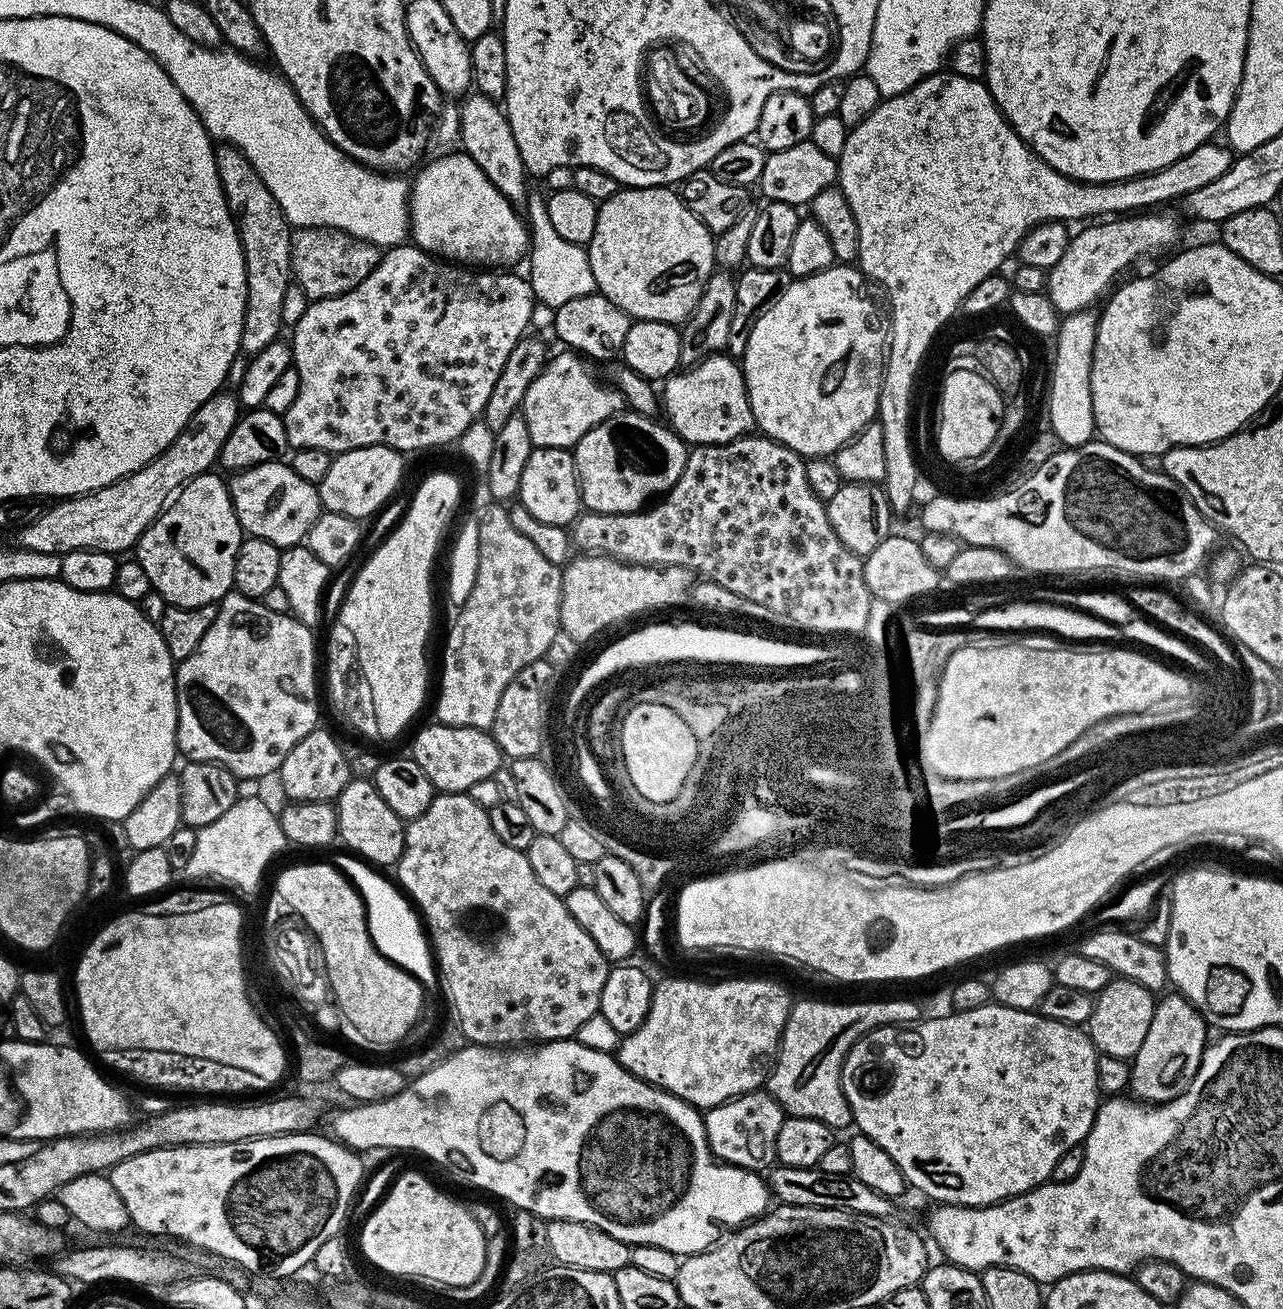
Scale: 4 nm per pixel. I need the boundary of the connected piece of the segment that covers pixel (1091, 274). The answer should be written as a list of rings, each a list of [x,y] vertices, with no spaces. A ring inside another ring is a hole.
[[[1168,210],[1124,214],[1103,222],[1092,222],[1084,227],[1088,226],[1089,228],[1082,229],[1077,236],[1075,233],[1069,239],[1066,254],[1062,254],[1062,258],[1058,258],[1058,266],[1054,266],[1046,274],[1046,295],[1048,301],[1056,307],[1057,313],[1067,314],[1091,309],[1092,303],[1100,295],[1103,297],[1131,264],[1138,263],[1143,256],[1156,256],[1164,251],[1167,253],[1175,249],[1175,244],[1180,240],[1180,224]]]

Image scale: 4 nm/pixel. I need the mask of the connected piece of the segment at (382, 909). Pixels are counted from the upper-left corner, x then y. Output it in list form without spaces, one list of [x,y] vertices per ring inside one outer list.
[[[362,876],[358,891],[364,898],[364,906],[368,913],[368,932],[376,949],[392,963],[409,972],[425,989],[431,990],[438,984],[438,969],[434,963],[434,953],[430,941],[423,928],[415,928],[411,921],[411,913],[404,908],[400,897],[388,888],[387,884],[380,883],[373,876]]]

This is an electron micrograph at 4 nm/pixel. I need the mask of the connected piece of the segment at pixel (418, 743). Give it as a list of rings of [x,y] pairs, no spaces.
[[[431,722],[412,740],[410,755],[418,766],[422,766],[426,778],[436,788],[437,793],[471,793],[471,788],[488,780],[500,768],[502,753],[491,731],[482,728],[463,728],[453,724]]]

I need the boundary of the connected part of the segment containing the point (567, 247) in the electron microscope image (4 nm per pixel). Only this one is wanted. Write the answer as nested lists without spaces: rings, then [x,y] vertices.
[[[529,191],[524,203],[524,216],[529,228],[530,241],[528,281],[537,303],[555,310],[573,298],[584,297],[597,291],[587,249],[583,245],[568,242],[555,232],[554,226],[551,225],[545,193]]]

